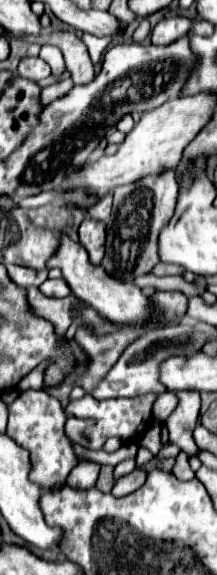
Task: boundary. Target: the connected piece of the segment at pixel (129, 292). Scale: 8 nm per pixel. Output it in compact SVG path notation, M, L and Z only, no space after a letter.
M59 235L59 247L53 253L53 257L47 261L47 269L59 267L63 273L63 279L71 287L73 295L81 301L85 301L89 307L93 307L101 317L107 317L111 323L127 325L127 323L143 323L151 315L151 301L147 295L141 293L141 289L133 283L121 281L111 277L105 269L91 265L87 251L73 243L67 235Z

